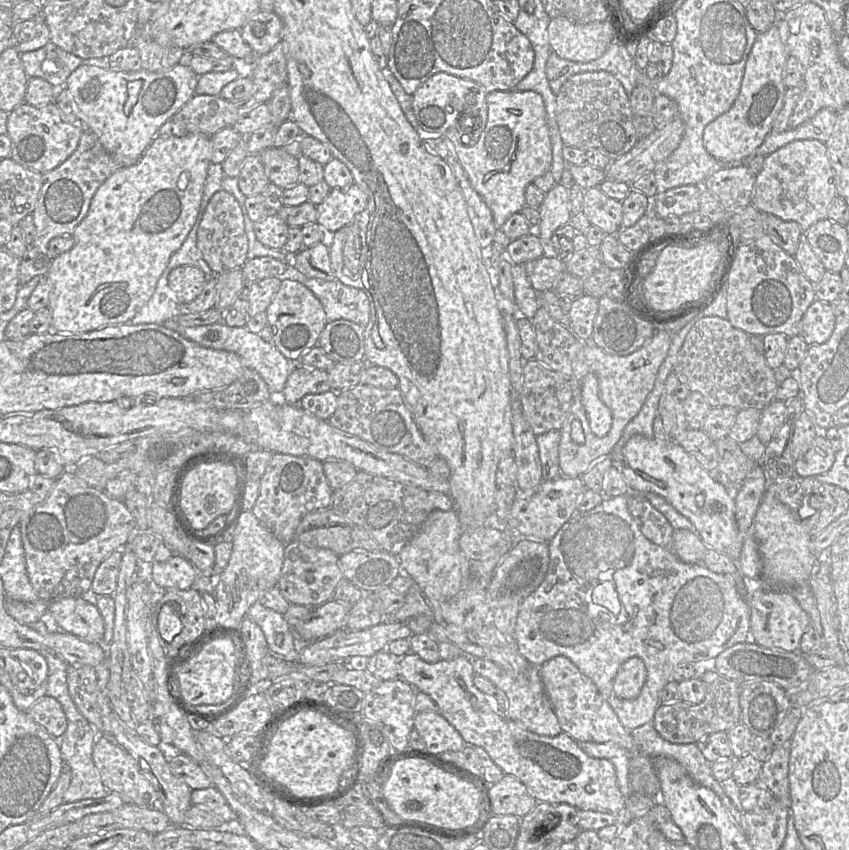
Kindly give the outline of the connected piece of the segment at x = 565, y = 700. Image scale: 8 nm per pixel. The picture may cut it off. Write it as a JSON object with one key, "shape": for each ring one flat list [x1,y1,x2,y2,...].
{"shape":[[557,656,538,667,545,694,564,733,576,742,612,742,628,752,637,752,637,744,629,730,620,722,609,702,597,686,570,659]]}

